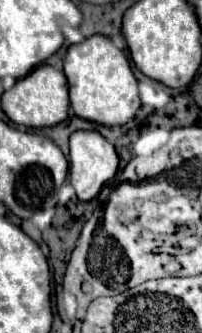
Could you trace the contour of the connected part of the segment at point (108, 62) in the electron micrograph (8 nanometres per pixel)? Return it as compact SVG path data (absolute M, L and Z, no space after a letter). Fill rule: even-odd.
M93 35L85 41L71 45L65 55L65 75L69 81L69 101L77 117L101 123L107 127L125 125L135 117L141 107L137 79L131 71L129 59L121 49L117 49L109 37Z

